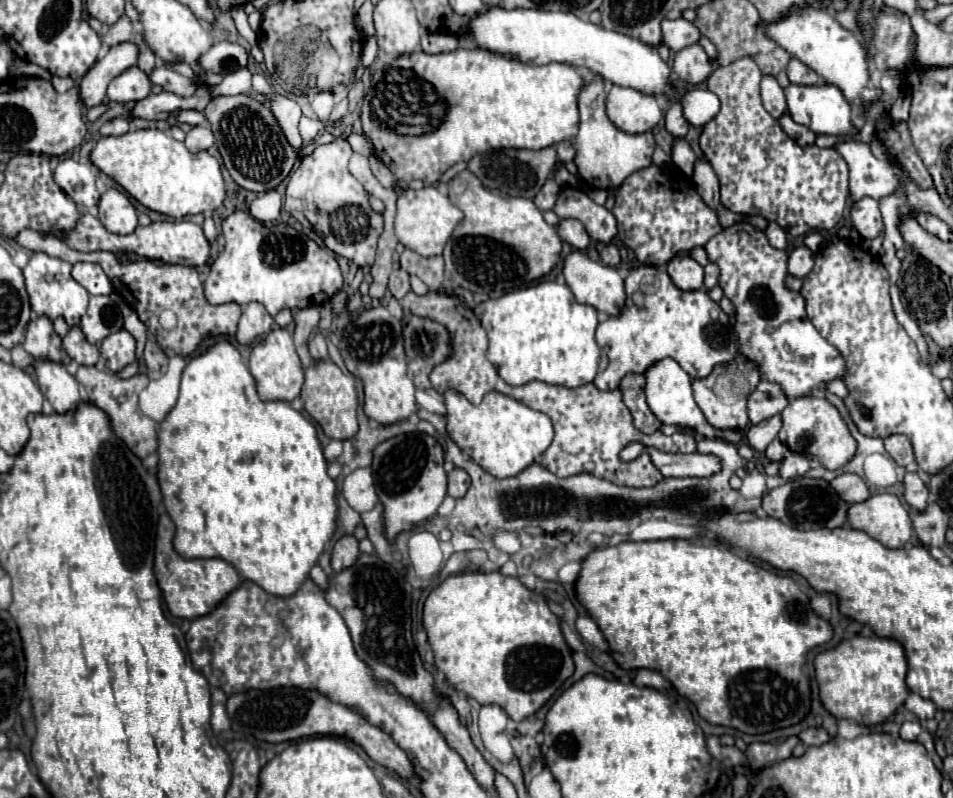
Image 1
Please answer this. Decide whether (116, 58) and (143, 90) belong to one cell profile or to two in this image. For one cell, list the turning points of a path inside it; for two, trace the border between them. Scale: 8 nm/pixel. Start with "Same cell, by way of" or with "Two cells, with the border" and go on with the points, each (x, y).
Two cells, with the border (106, 100), (110, 82), (126, 72), (128, 68), (137, 65)

